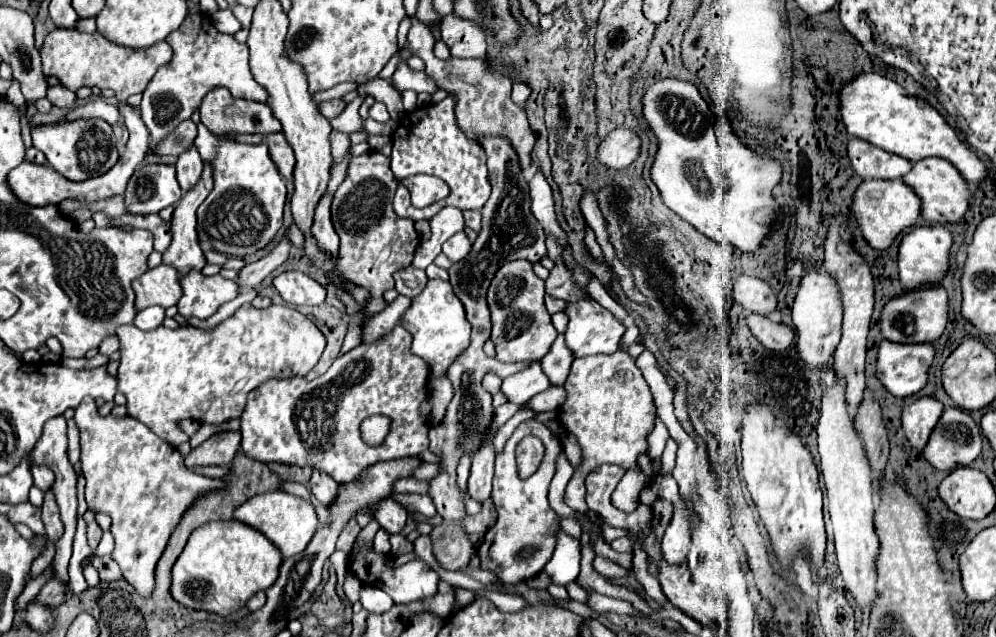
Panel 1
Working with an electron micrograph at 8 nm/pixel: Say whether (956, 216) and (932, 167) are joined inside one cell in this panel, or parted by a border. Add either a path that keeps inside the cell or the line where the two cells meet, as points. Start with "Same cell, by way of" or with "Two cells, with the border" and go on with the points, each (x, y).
Same cell, by way of (958, 214)

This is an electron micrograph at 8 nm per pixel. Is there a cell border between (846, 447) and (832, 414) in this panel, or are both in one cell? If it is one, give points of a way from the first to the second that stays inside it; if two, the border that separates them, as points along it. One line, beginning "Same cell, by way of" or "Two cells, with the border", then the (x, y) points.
Same cell, by way of (837, 431)

